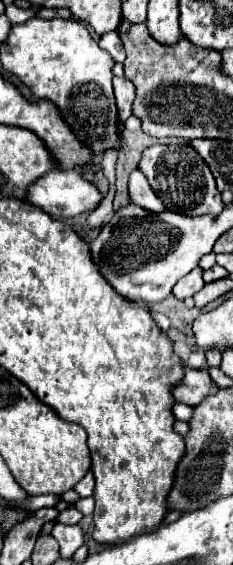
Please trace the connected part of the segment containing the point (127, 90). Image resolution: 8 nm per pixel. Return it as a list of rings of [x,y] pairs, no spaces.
[[[113,77],[113,89],[115,89],[117,107],[119,107],[119,129],[122,132],[125,119],[133,115],[131,109],[133,109],[133,99],[135,99],[135,87],[125,77]]]

